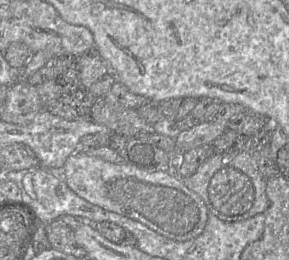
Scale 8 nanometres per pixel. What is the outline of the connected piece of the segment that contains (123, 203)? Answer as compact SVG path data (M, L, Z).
M78 150L62 167L68 187L86 201L137 220L174 241L199 236L208 220L208 208L201 197L190 190L184 179L171 172L149 172L123 161L112 163Z

